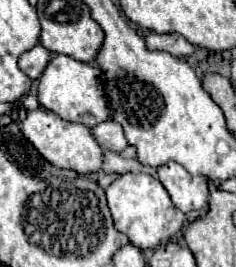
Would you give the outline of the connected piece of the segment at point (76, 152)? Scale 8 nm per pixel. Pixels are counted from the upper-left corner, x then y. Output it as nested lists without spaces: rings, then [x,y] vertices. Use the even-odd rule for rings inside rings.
[[[34,109],[28,111],[28,117],[26,121],[22,121],[20,131],[36,147],[36,151],[54,167],[74,169],[76,173],[86,175],[86,173],[96,173],[102,165],[102,155],[104,155],[102,147],[94,141],[90,129],[80,123],[68,123],[50,111]]]

